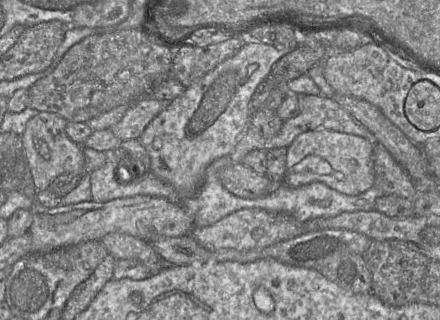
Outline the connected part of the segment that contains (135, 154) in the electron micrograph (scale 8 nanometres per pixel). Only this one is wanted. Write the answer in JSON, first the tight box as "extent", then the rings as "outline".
{"extent":[114,139,150,182],"outline":[[[140,139],[126,140],[114,151],[117,156],[115,173],[121,182],[129,182],[150,171],[150,156]]]}

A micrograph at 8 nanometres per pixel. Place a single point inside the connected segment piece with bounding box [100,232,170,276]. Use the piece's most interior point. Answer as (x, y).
(120, 245)

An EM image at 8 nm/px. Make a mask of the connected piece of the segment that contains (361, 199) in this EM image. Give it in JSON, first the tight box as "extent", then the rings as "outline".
{"extent":[251,182,384,222],"outline":[[[311,182],[296,188],[279,185],[275,191],[251,201],[256,201],[256,208],[287,213],[300,222],[308,222],[316,218],[336,216],[343,212],[371,211],[374,209],[376,199],[382,196],[384,193],[376,186],[359,195],[347,195],[322,182]]]}

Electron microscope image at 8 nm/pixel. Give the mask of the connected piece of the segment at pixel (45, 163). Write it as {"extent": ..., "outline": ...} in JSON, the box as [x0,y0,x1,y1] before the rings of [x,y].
{"extent":[21,111,87,191],"outline":[[[41,111],[31,118],[21,139],[24,158],[29,166],[37,191],[49,188],[53,179],[62,174],[83,175],[87,172],[83,147],[73,142],[66,133],[67,120],[59,114]]]}

